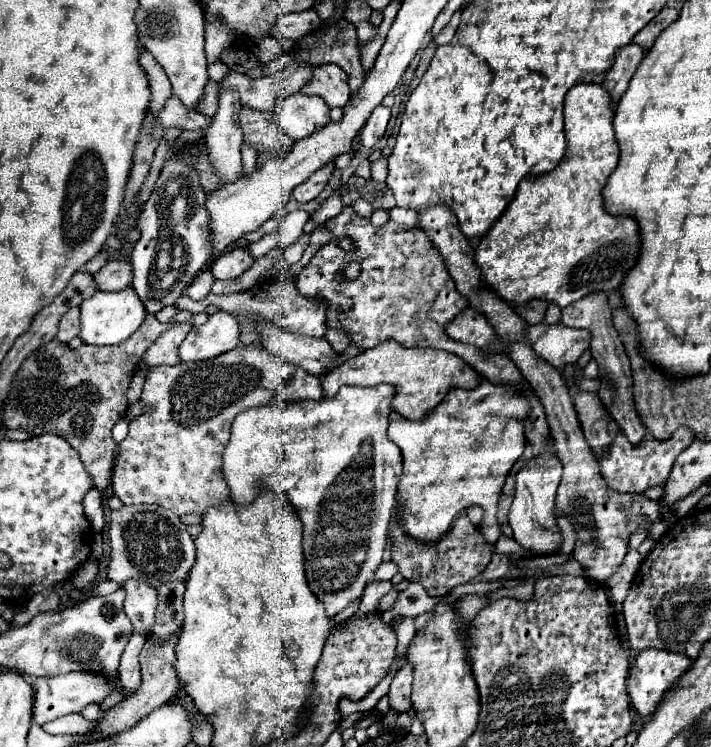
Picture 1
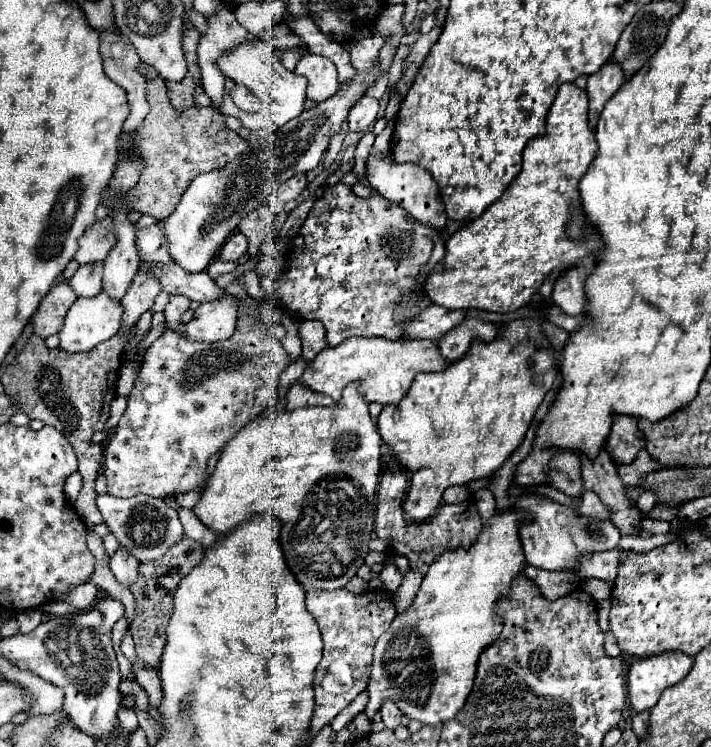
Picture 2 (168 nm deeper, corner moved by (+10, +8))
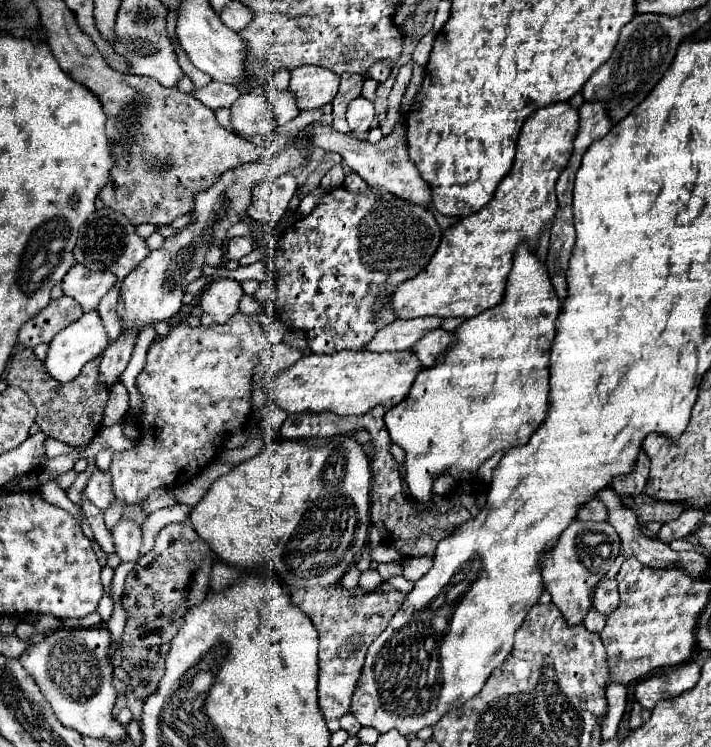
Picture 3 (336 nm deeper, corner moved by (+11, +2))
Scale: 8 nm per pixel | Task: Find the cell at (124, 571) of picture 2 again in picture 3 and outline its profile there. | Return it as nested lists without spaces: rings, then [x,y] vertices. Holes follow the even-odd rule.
[[[121,519],[117,523],[117,527],[111,531],[111,535],[113,535],[113,543],[115,543],[115,553],[119,555],[119,559],[123,563],[139,559],[141,529],[135,523]]]

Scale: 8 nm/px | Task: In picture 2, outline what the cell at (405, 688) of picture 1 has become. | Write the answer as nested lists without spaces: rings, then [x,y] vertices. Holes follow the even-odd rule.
[[[384,703],[382,705],[382,721],[386,725],[386,729],[394,731],[398,725],[400,725],[400,719],[402,719],[402,711],[398,711],[398,707],[394,707],[394,703]]]

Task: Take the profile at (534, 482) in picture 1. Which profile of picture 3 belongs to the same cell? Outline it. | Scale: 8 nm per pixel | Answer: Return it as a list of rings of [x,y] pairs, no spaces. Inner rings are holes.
[[[571,521],[561,533],[557,545],[541,555],[541,575],[545,589],[551,593],[553,603],[567,617],[571,625],[585,619],[591,607],[591,589],[609,571],[611,561],[619,553],[619,535],[607,521]]]

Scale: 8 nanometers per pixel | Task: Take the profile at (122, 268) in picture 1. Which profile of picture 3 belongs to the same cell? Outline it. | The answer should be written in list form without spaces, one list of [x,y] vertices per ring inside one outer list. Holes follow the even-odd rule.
[[[73,265],[63,279],[63,293],[73,297],[83,311],[97,309],[101,297],[113,287],[117,277],[109,271],[89,271],[83,265]]]

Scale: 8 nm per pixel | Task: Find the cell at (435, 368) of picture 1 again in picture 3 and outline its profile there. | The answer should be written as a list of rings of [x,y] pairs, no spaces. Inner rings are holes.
[[[341,351],[333,355],[303,355],[291,369],[265,379],[265,391],[287,413],[333,411],[337,415],[363,415],[375,405],[391,409],[403,401],[421,371],[417,355],[411,351],[373,353]]]

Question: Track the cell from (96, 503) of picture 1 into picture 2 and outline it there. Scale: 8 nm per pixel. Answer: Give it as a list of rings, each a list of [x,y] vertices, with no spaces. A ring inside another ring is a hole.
[[[76,471],[76,473],[72,473],[72,475],[66,479],[66,485],[64,485],[66,499],[68,499],[70,503],[76,501],[76,497],[78,497],[78,493],[80,493],[80,487],[82,487],[82,477],[80,477],[80,473]]]

